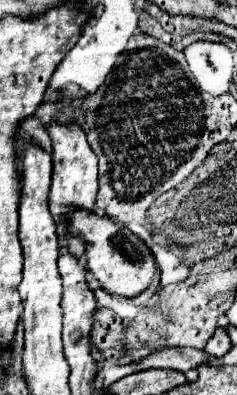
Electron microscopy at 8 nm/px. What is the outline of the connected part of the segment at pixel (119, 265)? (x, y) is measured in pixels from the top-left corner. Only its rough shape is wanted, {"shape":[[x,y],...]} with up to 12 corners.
{"shape":[[77,212],[99,286],[133,298],[155,280],[155,258],[125,226]]}

